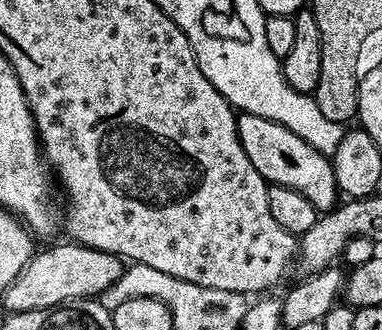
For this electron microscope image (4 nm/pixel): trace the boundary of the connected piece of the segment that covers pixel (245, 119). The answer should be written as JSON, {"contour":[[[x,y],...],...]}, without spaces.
{"contour":[[[241,113],[236,119],[236,127],[242,148],[246,156],[250,156],[250,164],[258,168],[265,182],[302,192],[302,196],[306,196],[306,200],[310,200],[310,204],[314,204],[318,212],[327,212],[337,205],[338,191],[329,155],[310,148],[310,144],[306,144],[302,136],[294,136],[290,128],[262,116]]]}

